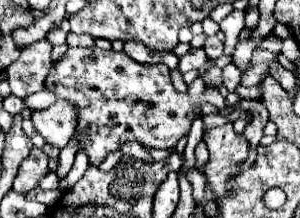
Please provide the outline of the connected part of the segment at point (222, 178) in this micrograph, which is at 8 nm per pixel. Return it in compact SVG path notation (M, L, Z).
M233 124L213 128L203 134L203 142L209 150L209 160L203 168L203 174L209 182L209 190L215 200L227 198L231 194L229 182L239 176L239 166L247 160L247 140L235 134Z

